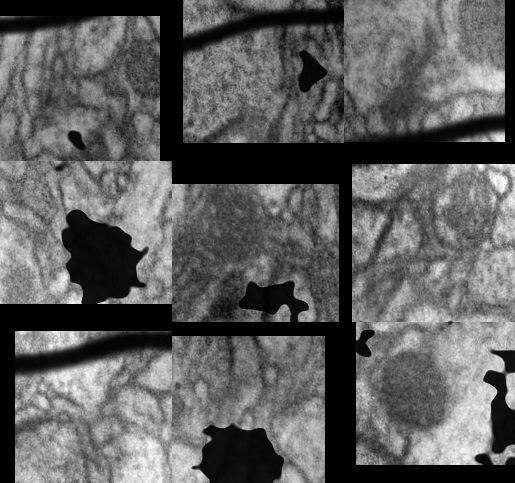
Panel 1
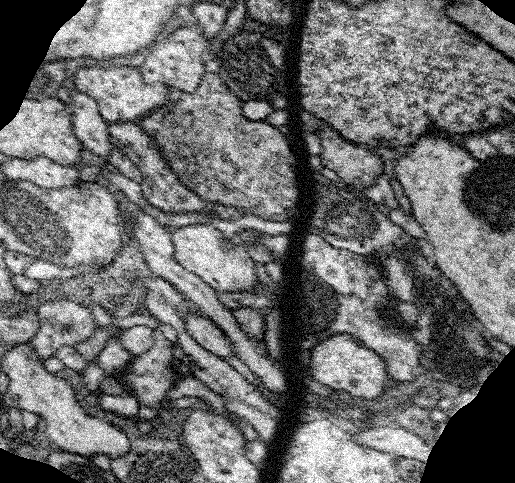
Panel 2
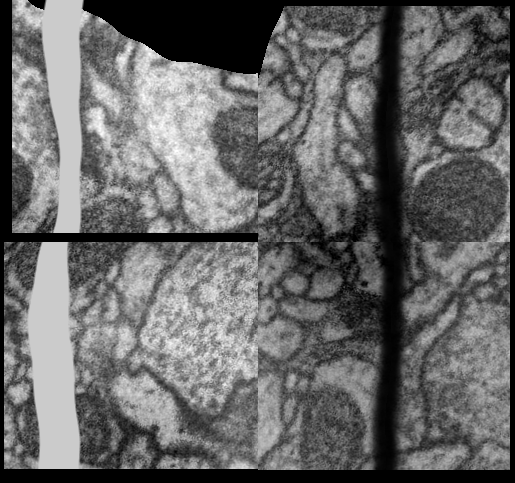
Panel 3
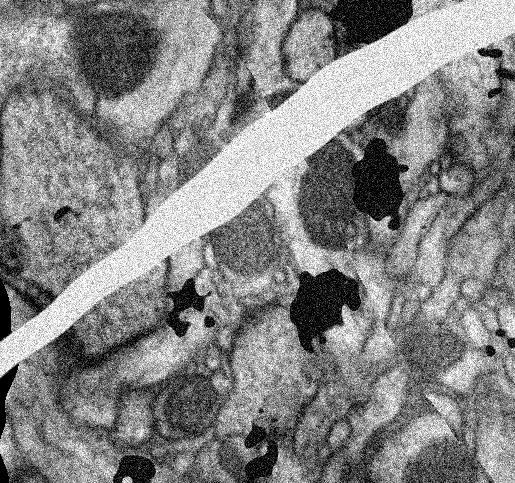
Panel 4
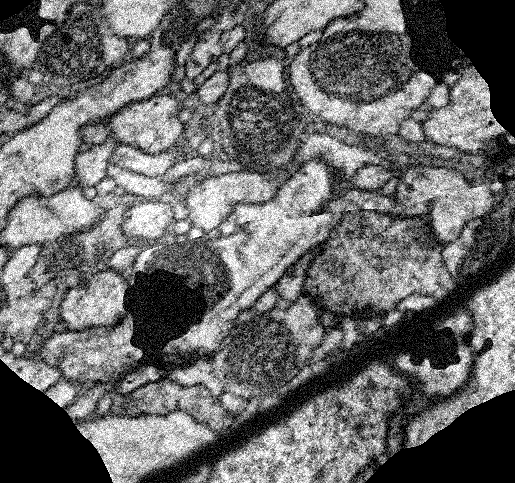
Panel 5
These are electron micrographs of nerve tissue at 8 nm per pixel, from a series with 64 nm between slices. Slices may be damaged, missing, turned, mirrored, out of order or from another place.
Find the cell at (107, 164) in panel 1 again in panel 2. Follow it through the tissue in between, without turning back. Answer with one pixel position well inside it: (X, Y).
(89, 349)

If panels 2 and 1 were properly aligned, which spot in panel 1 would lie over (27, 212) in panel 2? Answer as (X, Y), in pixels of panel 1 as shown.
(14, 296)

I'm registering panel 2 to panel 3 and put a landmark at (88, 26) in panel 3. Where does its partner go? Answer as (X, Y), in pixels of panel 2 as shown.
(477, 381)

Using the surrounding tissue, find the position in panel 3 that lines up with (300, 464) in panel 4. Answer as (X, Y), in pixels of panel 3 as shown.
(409, 451)

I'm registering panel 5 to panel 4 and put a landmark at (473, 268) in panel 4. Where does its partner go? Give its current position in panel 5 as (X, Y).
(162, 116)

